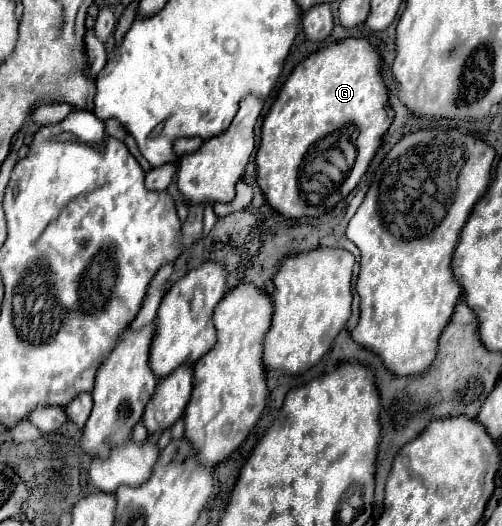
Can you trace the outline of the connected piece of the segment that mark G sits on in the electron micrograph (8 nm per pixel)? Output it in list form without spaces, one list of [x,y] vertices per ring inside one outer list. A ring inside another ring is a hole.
[[[342,39],[312,53],[294,67],[264,117],[256,153],[256,175],[264,197],[290,219],[330,211],[358,185],[390,123],[392,109],[380,75],[380,55],[366,39]],[[348,123],[356,127],[344,127]],[[340,127],[344,131],[338,131]],[[352,163],[354,169],[344,171]]]

